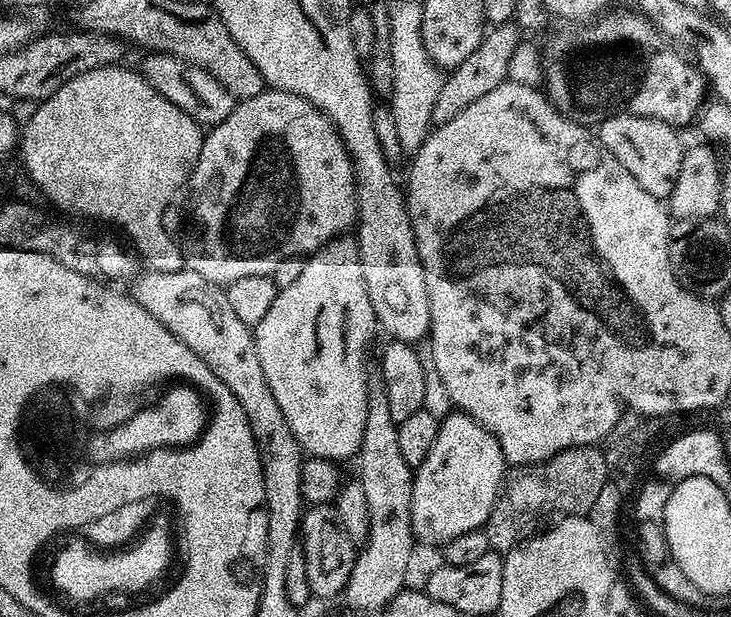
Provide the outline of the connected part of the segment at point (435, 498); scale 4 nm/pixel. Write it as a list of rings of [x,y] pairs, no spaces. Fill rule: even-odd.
[[[453,410],[440,421],[440,429],[434,438],[434,446],[430,446],[430,454],[426,454],[426,458],[414,470],[412,478],[412,501],[410,502],[410,514],[412,515],[412,534],[417,541],[420,540],[424,544],[436,544],[443,546],[446,542],[450,542],[450,538],[458,538],[458,534],[466,534],[475,528],[483,529],[488,523],[492,508],[496,505],[496,497],[499,496],[501,487],[506,475],[506,461],[502,454],[502,446],[498,446],[498,442],[494,438],[494,434],[487,432],[477,420],[471,420],[464,412]]]

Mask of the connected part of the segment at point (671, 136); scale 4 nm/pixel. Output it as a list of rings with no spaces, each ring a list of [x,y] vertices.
[[[620,112],[616,116],[606,117],[598,125],[598,139],[602,147],[610,150],[630,175],[634,182],[646,190],[646,194],[654,194],[662,202],[674,190],[674,182],[678,178],[678,166],[682,166],[685,145],[680,144],[680,136],[675,127],[658,118],[646,118]]]

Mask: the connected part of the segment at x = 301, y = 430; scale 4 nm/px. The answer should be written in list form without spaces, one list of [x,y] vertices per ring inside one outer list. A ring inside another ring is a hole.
[[[341,234],[336,239],[331,240],[323,248],[311,253],[304,260],[302,274],[298,274],[298,279],[290,286],[279,289],[274,303],[270,305],[270,311],[262,317],[262,322],[254,326],[256,338],[256,349],[258,350],[258,362],[262,362],[262,374],[266,374],[266,382],[270,382],[270,390],[274,393],[274,399],[278,402],[278,407],[282,409],[282,414],[294,430],[294,438],[300,444],[301,449],[308,456],[328,459],[335,462],[348,460],[359,453],[362,446],[362,430],[366,430],[366,402],[368,401],[368,378],[369,369],[364,369],[364,355],[368,352],[368,339],[378,332],[374,306],[370,306],[370,294],[366,290],[366,278],[362,274],[362,262],[360,261],[360,248],[351,235]]]

